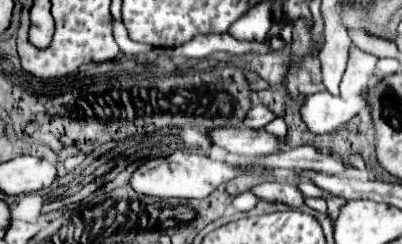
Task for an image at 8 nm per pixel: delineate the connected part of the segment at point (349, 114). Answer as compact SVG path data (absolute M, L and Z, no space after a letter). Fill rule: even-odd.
M350 48L348 66L346 66L346 72L344 72L342 82L340 82L340 94L338 96L330 96L330 104L324 104L322 92L316 92L316 94L308 96L306 104L300 108L302 120L306 122L310 132L314 132L316 135L334 132L336 128L346 124L350 118L354 118L362 108L366 108L366 90L370 86L374 86L374 64L376 64L376 56L366 54L360 48ZM322 112L324 112L324 116L322 116Z

